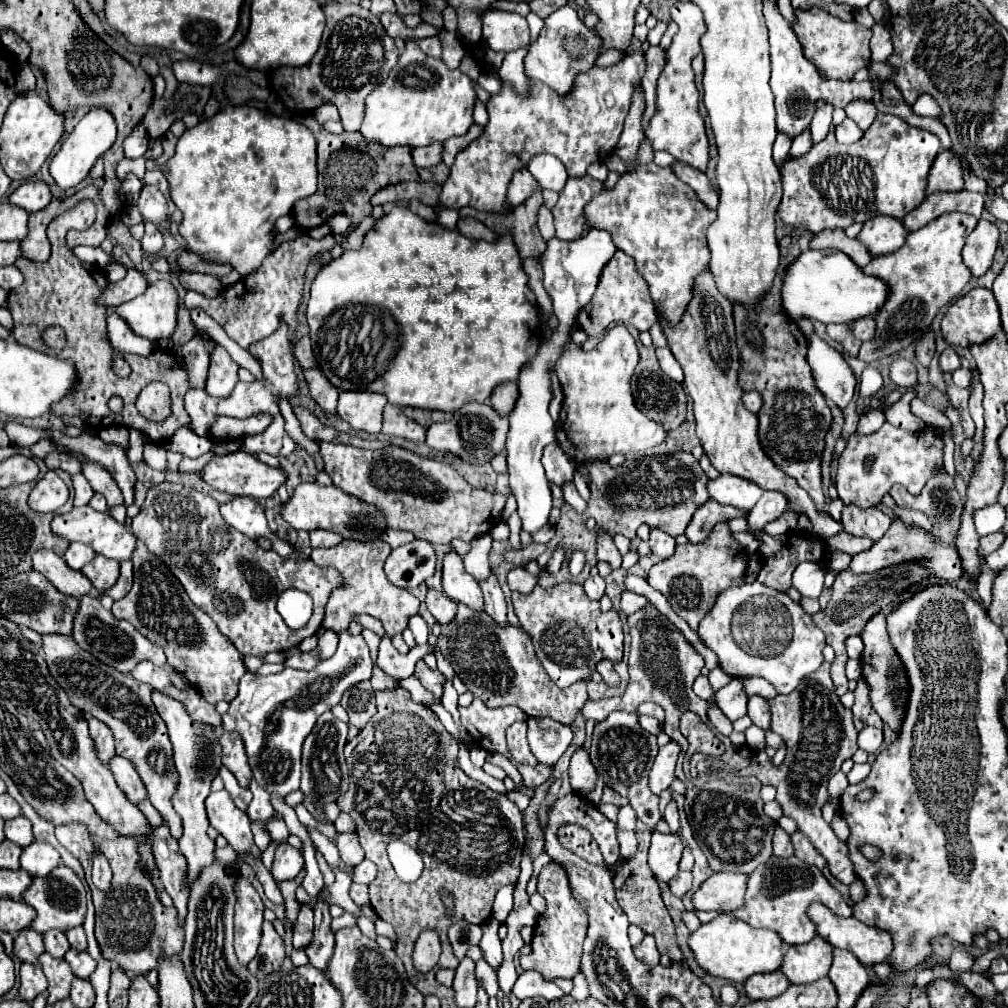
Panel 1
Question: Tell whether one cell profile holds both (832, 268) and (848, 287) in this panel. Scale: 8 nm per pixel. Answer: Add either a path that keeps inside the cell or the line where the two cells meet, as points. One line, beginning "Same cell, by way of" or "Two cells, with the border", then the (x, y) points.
Same cell, by way of (844, 275)

